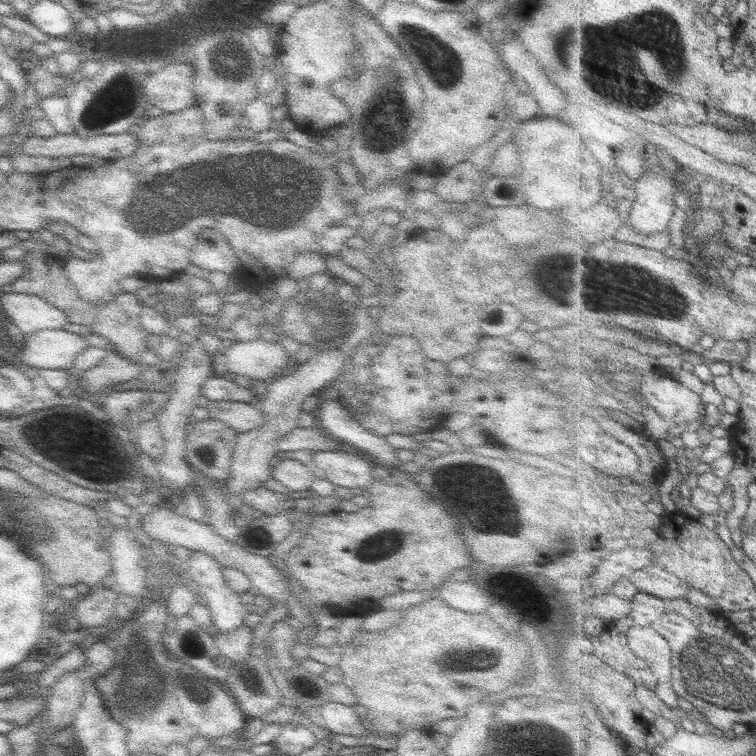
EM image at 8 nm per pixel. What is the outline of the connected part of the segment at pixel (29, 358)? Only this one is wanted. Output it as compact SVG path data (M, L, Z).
M66 329L40 330L34 334L26 335L23 350L17 355L19 360L28 366L36 366L36 370L66 370L85 352L91 345L84 335L66 331Z

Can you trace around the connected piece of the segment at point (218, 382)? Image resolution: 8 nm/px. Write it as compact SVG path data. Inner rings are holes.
M214 374L210 376L204 382L201 394L204 394L208 400L246 401L259 405L256 401L256 392L254 392L254 389L240 387L229 374L223 376Z

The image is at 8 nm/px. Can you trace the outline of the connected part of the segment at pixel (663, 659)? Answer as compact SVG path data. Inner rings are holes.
M636 628L632 630L630 646L640 658L646 658L650 666L658 672L660 684L656 687L658 698L662 698L672 709L679 709L678 692L672 687L672 668L674 668L674 649L670 646L670 641L666 640L660 632L652 628Z

